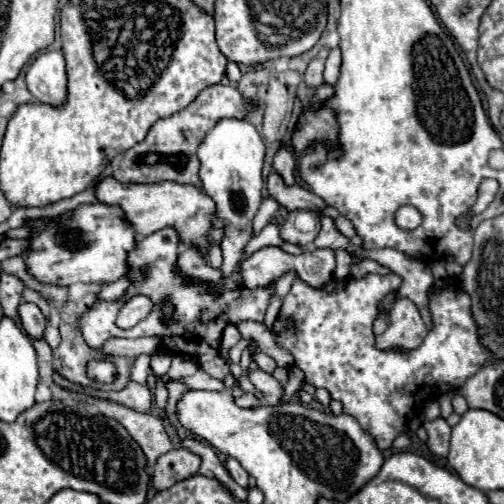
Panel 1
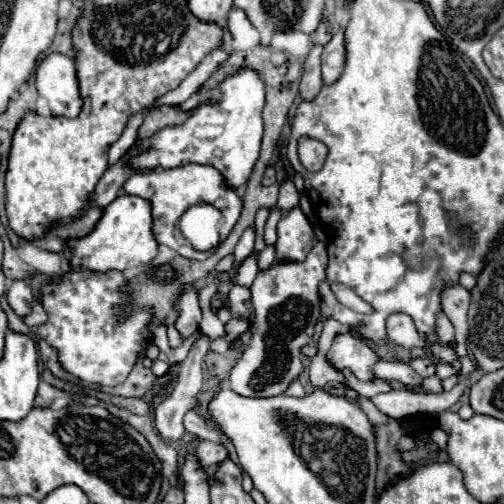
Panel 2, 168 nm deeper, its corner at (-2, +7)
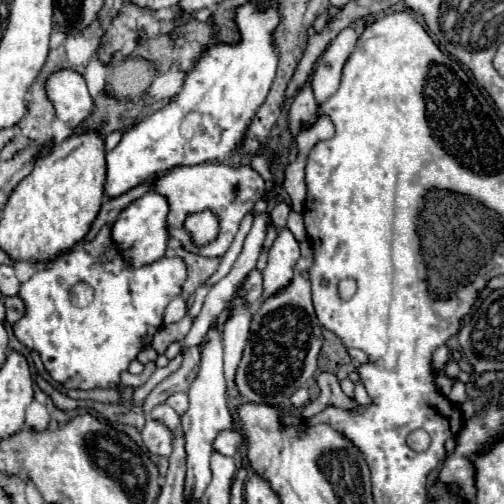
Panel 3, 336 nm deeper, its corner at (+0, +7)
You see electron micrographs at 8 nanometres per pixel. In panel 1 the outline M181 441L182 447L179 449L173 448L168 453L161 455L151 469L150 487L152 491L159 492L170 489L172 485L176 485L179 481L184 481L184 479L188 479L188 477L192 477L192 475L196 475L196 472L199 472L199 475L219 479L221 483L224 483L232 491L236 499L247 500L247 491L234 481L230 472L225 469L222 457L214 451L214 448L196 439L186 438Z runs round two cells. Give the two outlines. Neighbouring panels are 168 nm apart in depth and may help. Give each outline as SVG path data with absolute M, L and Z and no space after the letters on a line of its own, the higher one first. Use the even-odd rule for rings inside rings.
M182 439L182 447L197 455L201 460L199 475L213 477L224 483L236 499L247 500L247 491L240 487L231 477L230 472L225 469L224 461L210 445L205 445L196 439Z
M183 447L173 448L158 458L150 471L152 491L159 492L170 489L179 481L184 481L199 472L201 460L197 455Z

